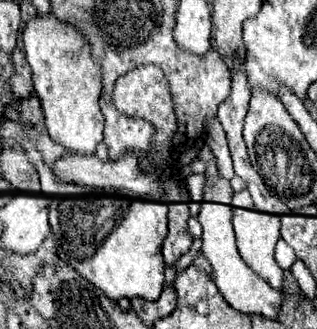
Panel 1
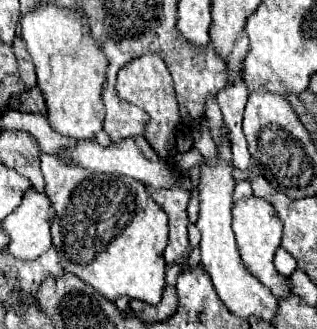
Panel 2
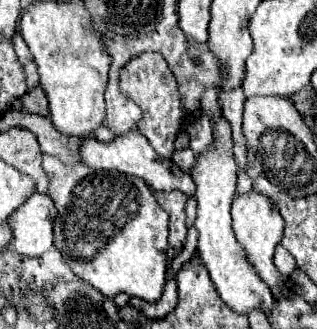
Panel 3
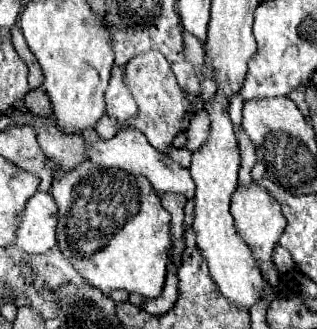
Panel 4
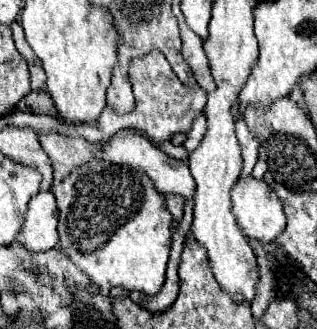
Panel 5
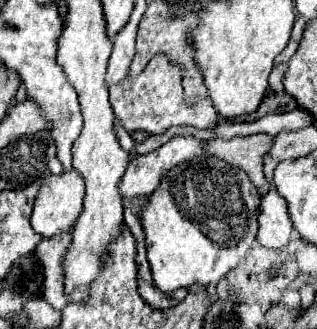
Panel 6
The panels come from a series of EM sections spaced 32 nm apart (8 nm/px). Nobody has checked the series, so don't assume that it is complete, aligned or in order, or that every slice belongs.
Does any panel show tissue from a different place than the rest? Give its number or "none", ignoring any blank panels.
none

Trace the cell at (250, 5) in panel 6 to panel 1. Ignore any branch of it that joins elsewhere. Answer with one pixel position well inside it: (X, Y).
(66, 78)

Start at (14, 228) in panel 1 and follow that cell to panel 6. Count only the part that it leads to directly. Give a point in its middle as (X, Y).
(274, 231)

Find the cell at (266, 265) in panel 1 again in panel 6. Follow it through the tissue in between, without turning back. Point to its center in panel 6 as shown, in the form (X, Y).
(56, 207)

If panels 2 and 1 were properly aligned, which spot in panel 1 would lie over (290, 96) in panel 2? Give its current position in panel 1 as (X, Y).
(290, 101)

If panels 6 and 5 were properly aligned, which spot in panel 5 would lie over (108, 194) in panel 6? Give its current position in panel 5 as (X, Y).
(208, 194)

